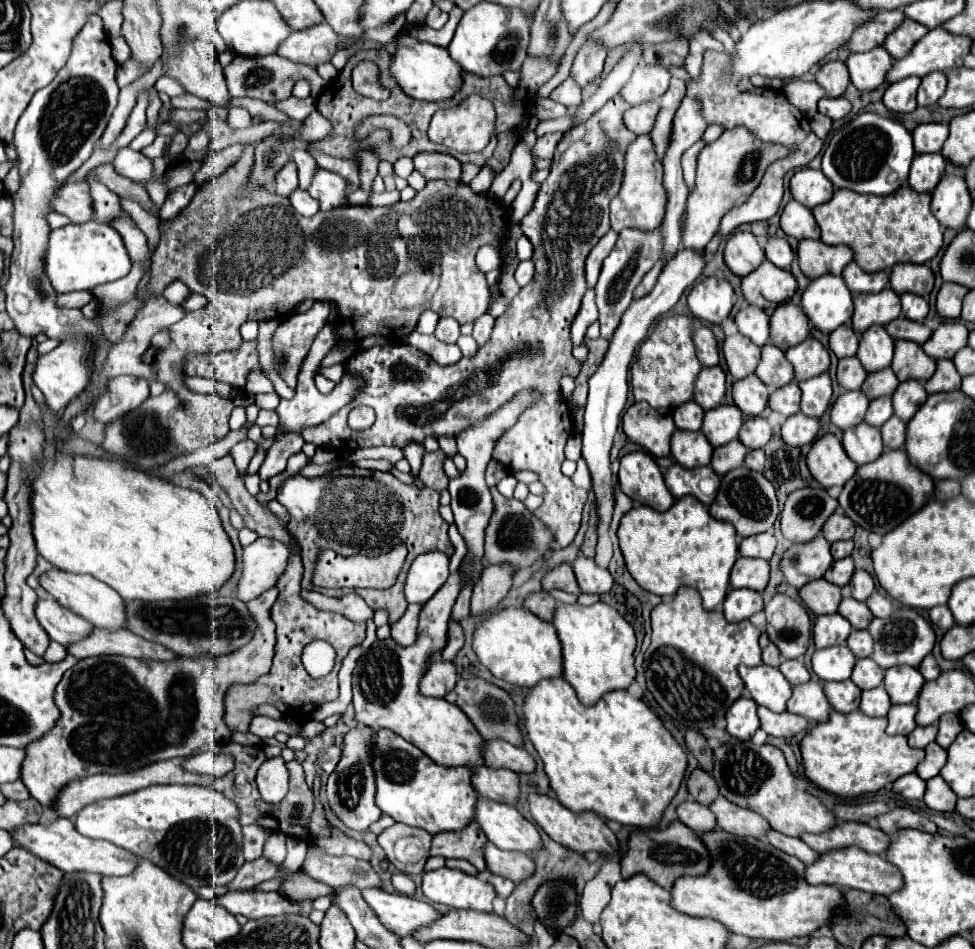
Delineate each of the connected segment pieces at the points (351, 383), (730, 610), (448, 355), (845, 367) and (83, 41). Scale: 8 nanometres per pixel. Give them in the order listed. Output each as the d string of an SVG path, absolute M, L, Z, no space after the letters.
M326 323L324 329L316 335L316 339L314 339L314 343L312 343L312 347L310 347L310 353L308 353L308 357L306 357L306 361L304 361L304 365L302 365L302 371L300 371L300 375L298 375L296 395L294 395L292 399L282 399L280 405L278 405L278 409L276 409L276 411L280 413L280 431L302 431L302 429L308 427L308 425L324 423L324 421L330 419L336 411L340 411L344 405L348 405L348 403L360 393L360 389L364 387L364 381L362 381L358 375L346 371L344 377L342 377L342 381L338 383L338 387L334 387L332 393L322 395L322 393L316 389L316 385L314 385L316 369L318 369L320 361L328 355L328 351L330 351L334 345L336 345L334 327Z
M732 589L724 599L724 617L730 623L744 621L762 611L762 595L752 589Z
M414 331L406 337L406 343L424 351L426 355L430 355L440 365L452 365L452 363L462 359L462 351L460 351L458 345L442 343L434 335L420 335L420 333Z
M846 357L846 359L838 361L838 373L836 375L838 375L838 383L846 391L856 391L862 387L868 373L864 371L858 357Z
M92 15L88 19L88 25L84 25L84 29L76 35L68 63L60 69L60 73L48 87L34 93L30 105L26 107L26 113L16 125L12 141L18 153L18 169L22 183L20 189L12 195L14 253L10 279L4 287L6 311L14 321L14 329L26 337L46 333L48 337L58 337L62 341L68 341L76 335L94 335L96 339L100 339L100 347L90 363L90 383L102 369L110 341L106 341L98 325L90 319L84 319L78 309L62 309L56 305L58 293L52 289L44 273L44 257L50 235L46 217L52 213L50 201L68 181L68 177L90 157L94 143L102 137L112 117L120 91L116 83L116 67L118 65L110 55L110 43L106 39L102 19L98 15Z

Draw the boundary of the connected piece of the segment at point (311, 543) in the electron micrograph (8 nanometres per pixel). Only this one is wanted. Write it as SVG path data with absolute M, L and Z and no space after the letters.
M344 467L338 471L332 471L330 475L318 477L318 479L306 479L302 475L288 477L276 497L290 513L290 533L296 537L302 545L302 563L304 563L304 589L314 589L312 585L312 569L318 559L318 555L326 549L336 551L338 555L352 557L356 553L364 555L382 555L392 551L398 543L404 543L408 549L408 563L412 563L420 553L424 551L444 551L446 555L452 555L454 547L448 537L448 523L438 513L438 499L440 495L434 489L416 489L414 485L406 485L400 479L396 479L392 473L382 471L370 471L370 469L358 469L358 467Z

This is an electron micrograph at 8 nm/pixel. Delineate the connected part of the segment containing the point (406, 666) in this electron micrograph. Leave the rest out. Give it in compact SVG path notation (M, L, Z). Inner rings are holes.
M462 569L450 573L448 581L436 591L436 595L424 605L420 613L418 625L418 641L410 647L400 647L396 641L376 641L360 659L354 669L354 707L356 707L356 721L374 729L388 727L396 731L400 737L416 745L422 753L426 753L434 763L442 767L480 767L484 765L482 749L484 739L476 733L476 727L464 717L464 713L444 701L444 699L430 699L420 695L418 683L424 675L426 661L434 651L442 651L446 643L448 619L452 605L464 585L466 577Z

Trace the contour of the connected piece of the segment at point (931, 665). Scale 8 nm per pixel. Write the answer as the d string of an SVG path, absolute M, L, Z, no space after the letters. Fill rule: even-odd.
M928 655L928 657L924 657L924 661L920 663L920 673L924 675L924 679L926 681L932 681L932 679L936 679L938 675L940 675L940 669L938 669L938 663L934 661L934 657L932 655Z

